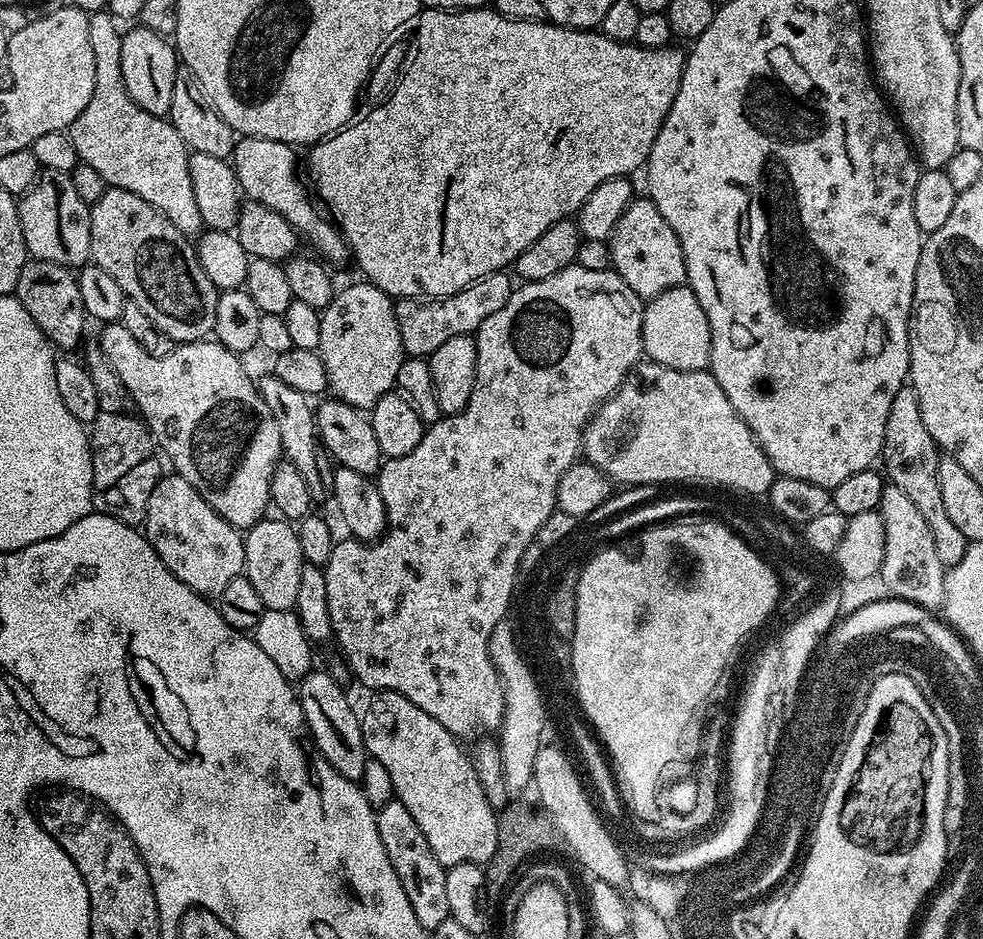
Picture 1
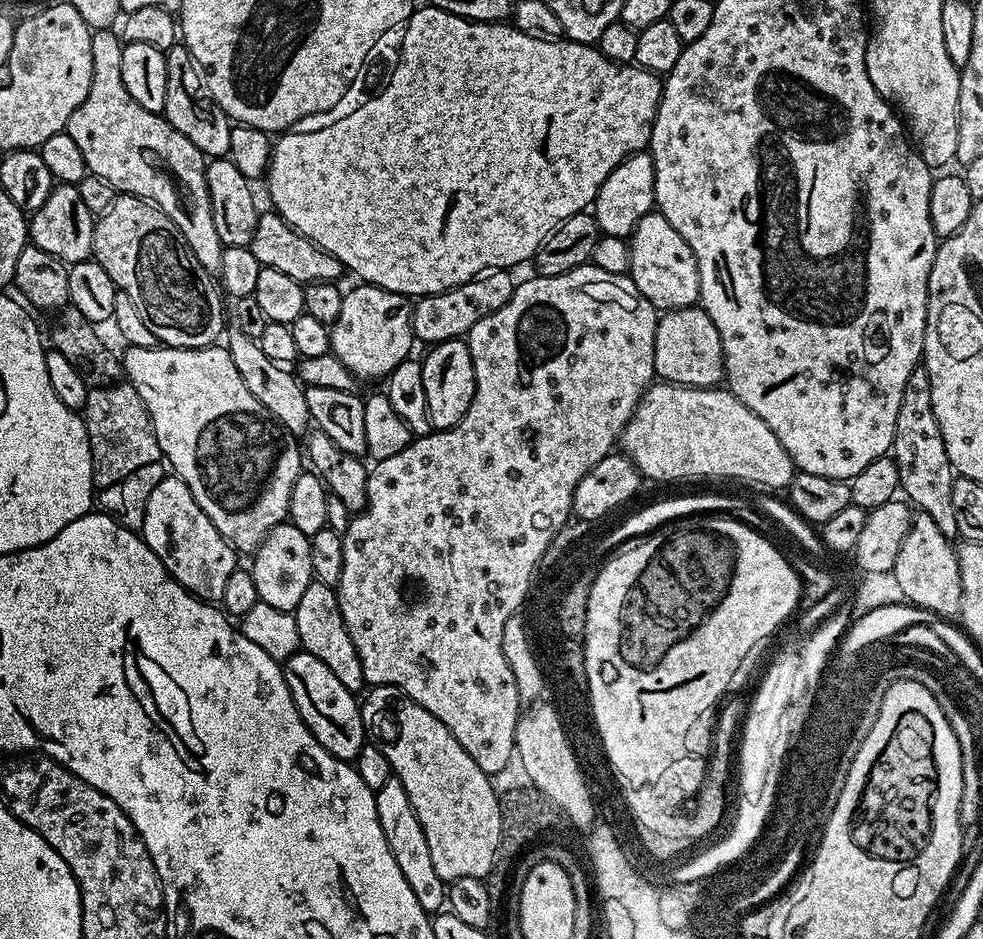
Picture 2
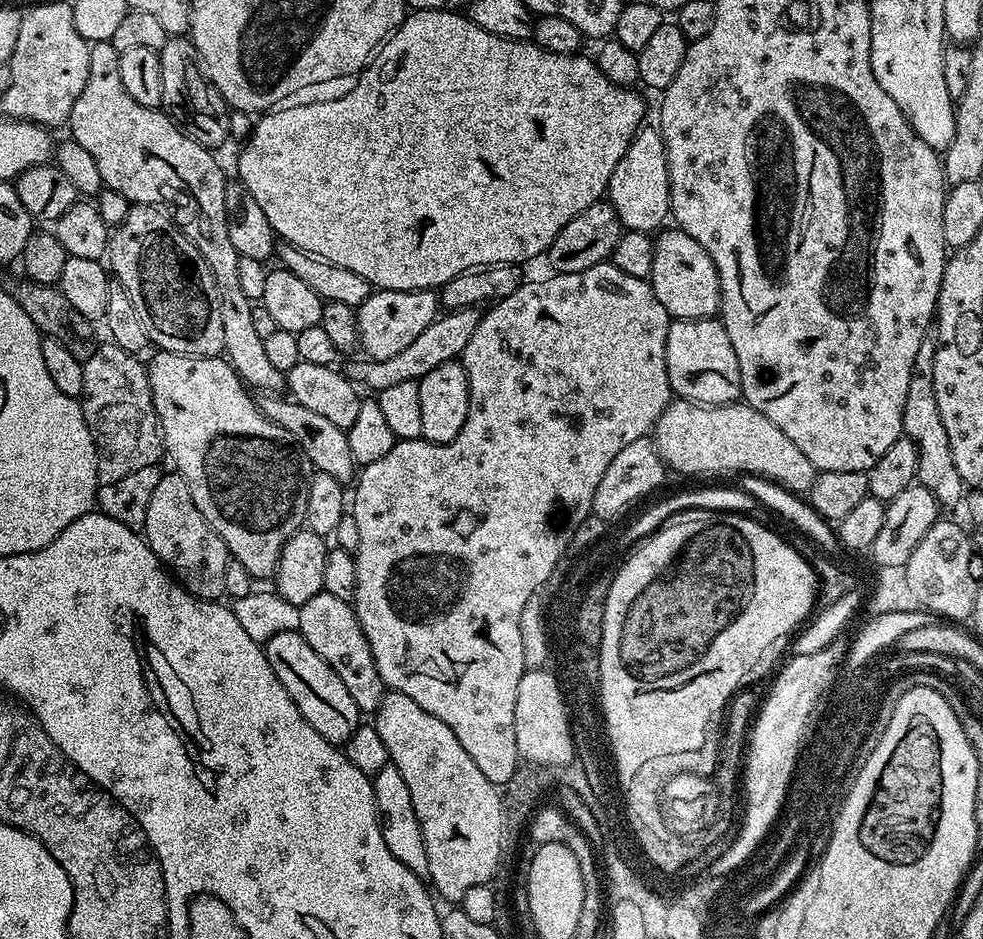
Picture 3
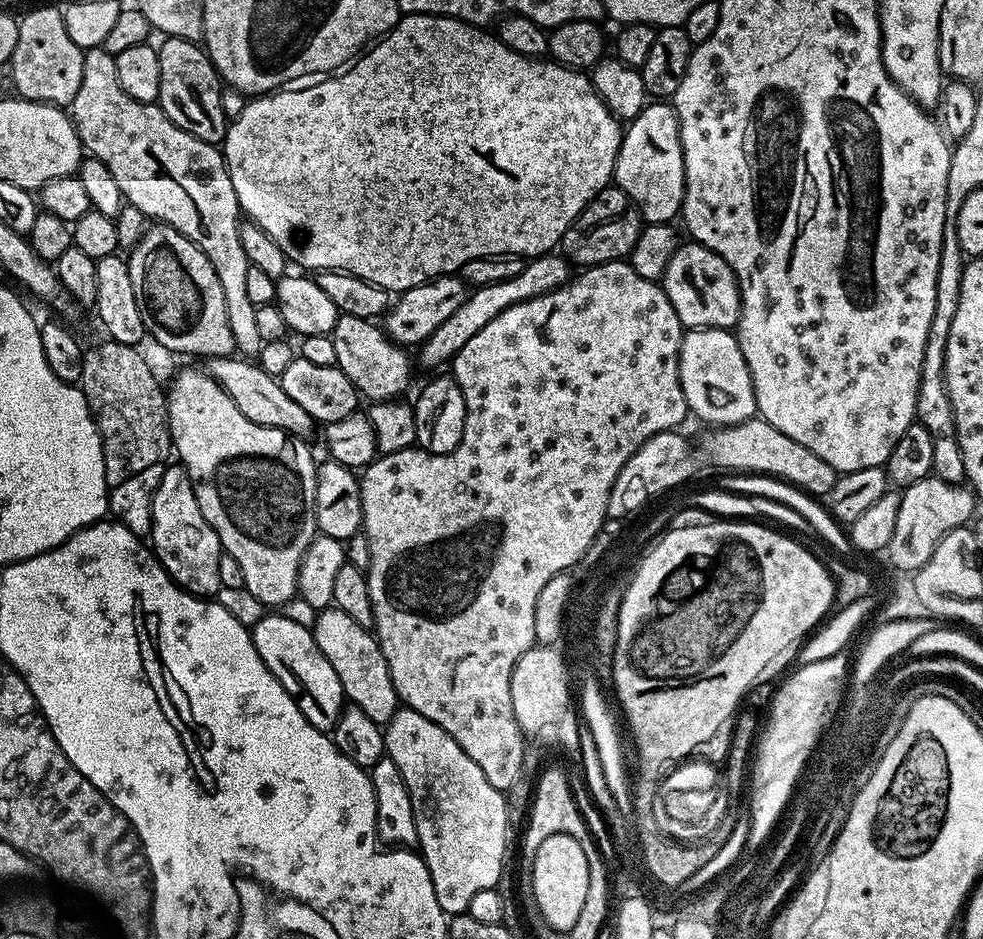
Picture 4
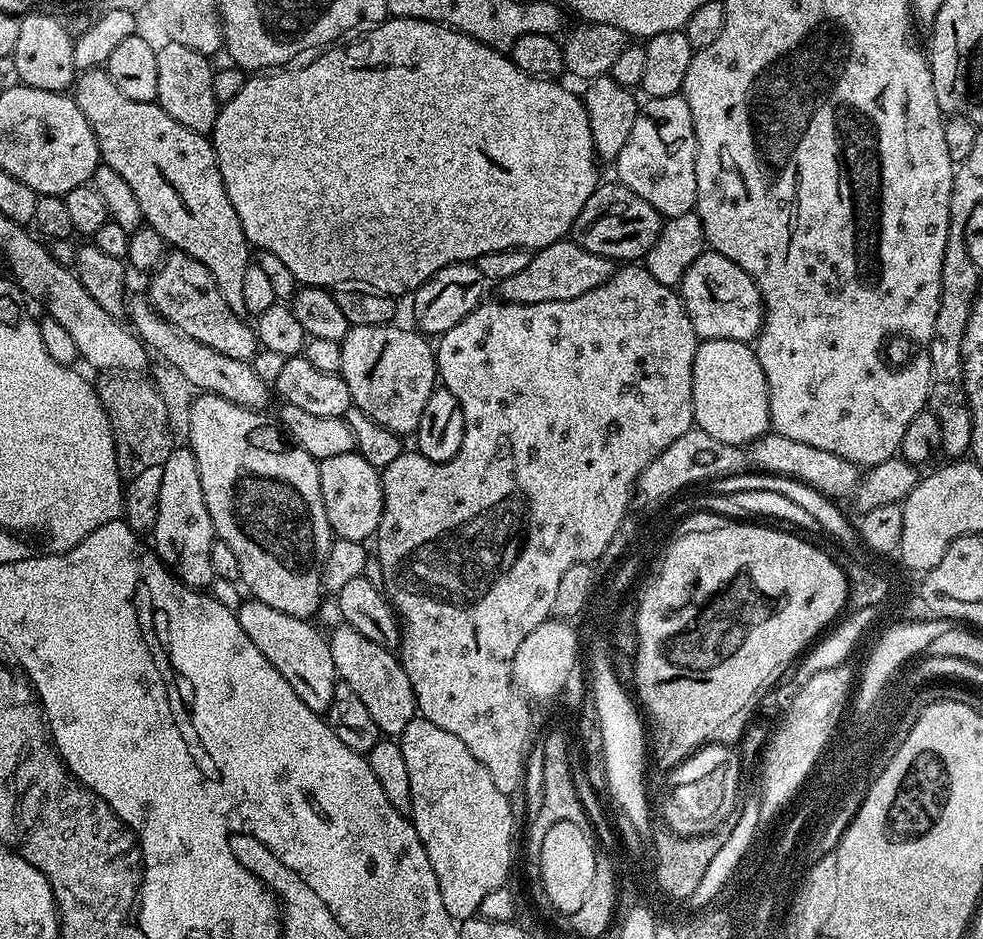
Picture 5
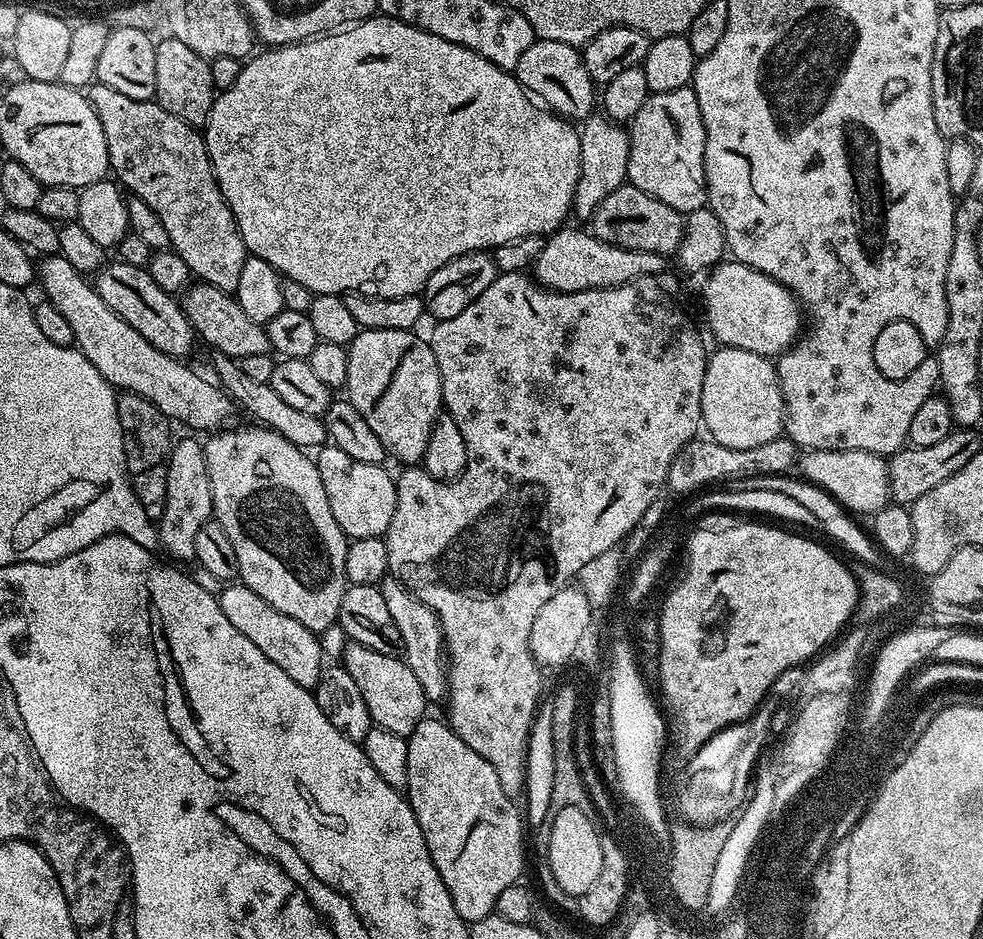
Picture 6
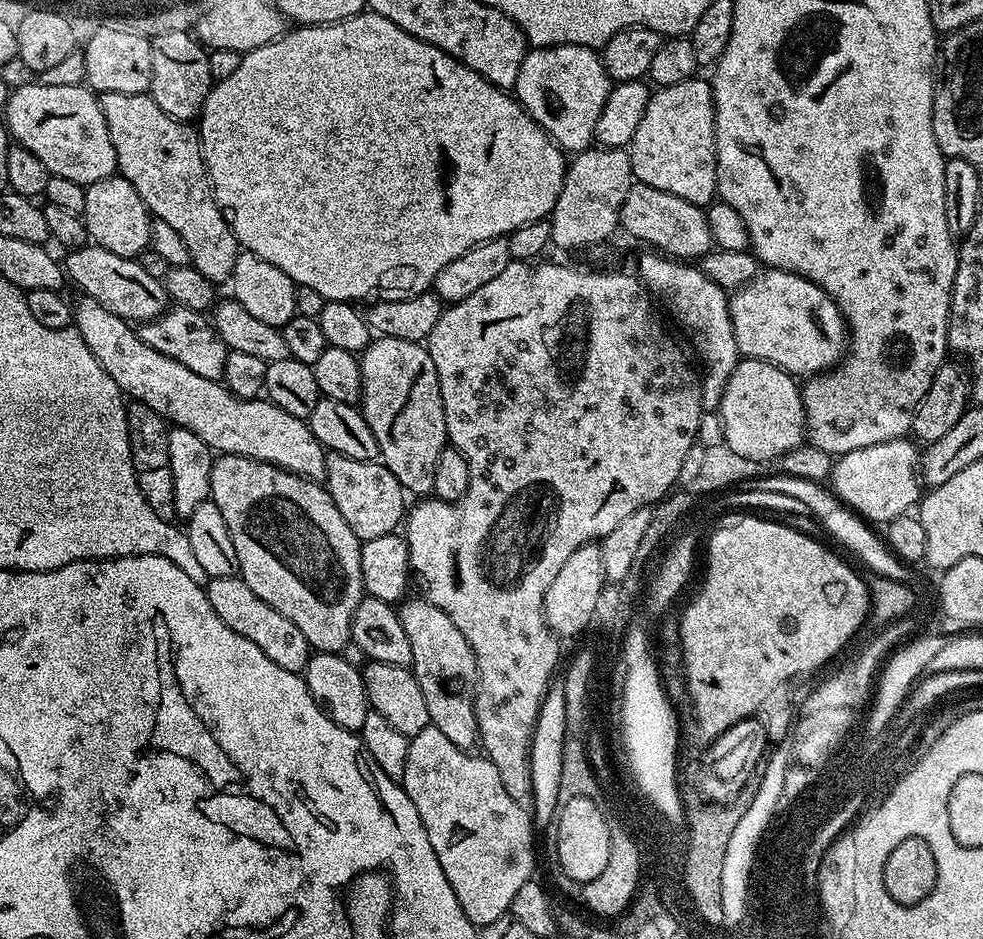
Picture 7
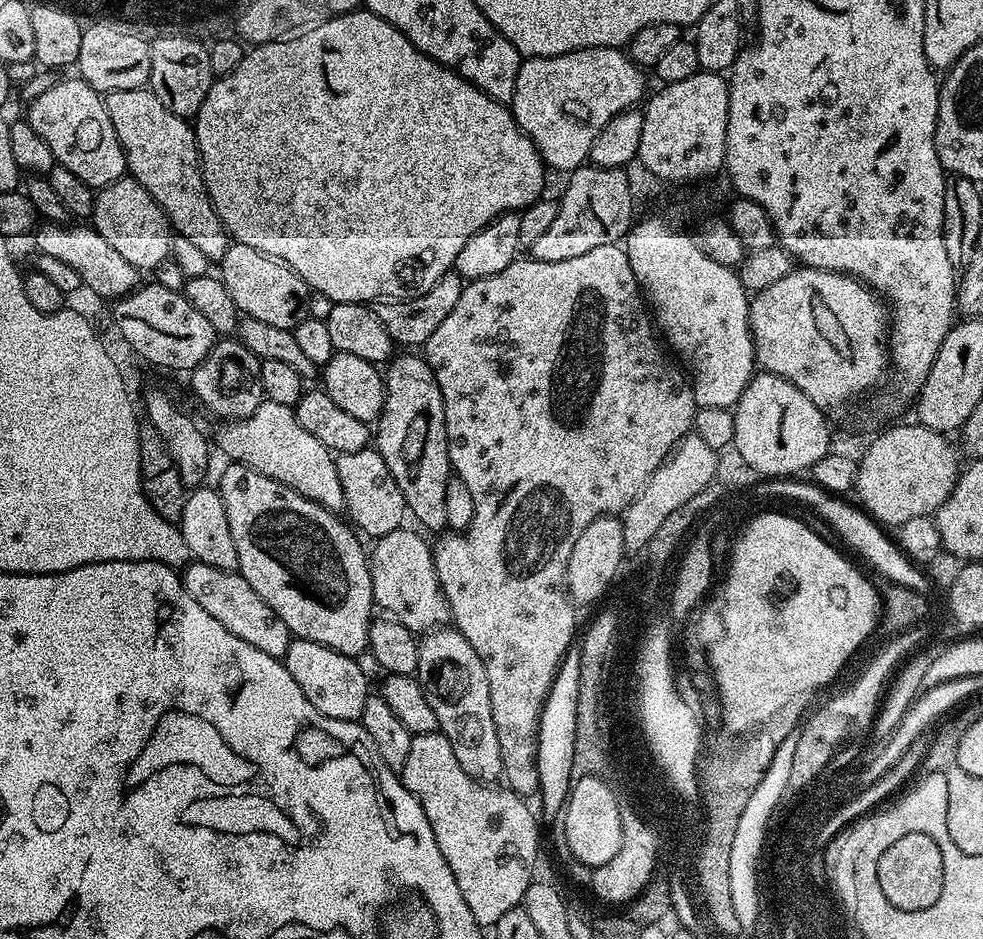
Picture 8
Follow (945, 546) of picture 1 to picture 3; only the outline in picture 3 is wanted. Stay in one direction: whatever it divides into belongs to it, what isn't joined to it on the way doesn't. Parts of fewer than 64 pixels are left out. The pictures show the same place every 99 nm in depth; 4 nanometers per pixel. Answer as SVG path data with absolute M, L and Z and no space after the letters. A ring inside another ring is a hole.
M929 334L918 346L918 358L914 358L910 390L906 390L906 406L902 410L903 435L916 444L916 479L930 494L934 494L941 509L948 510L966 496L966 485L954 466L954 454L950 454L950 438L946 438L946 426L942 426L942 414L938 414L938 398L934 398L934 354L936 337Z

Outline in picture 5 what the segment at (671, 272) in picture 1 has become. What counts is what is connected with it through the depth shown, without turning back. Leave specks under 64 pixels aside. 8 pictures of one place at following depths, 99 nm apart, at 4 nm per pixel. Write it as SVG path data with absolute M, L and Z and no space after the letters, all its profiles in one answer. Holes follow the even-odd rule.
M706 250L690 262L690 270L686 270L678 291L700 340L752 342L759 336L764 325L764 304L760 301L760 291L754 278L750 278L742 266L730 262L730 258Z

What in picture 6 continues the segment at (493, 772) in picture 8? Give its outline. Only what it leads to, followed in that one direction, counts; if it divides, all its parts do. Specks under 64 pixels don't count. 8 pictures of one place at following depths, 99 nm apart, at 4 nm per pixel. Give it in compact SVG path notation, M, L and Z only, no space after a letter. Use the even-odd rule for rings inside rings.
M387 575L378 585L382 599L390 609L390 614L394 618L394 623L398 625L398 634L402 634L404 651L402 659L408 663L410 670L414 670L414 678L424 691L425 701L443 701L448 695L448 673L446 671L446 645L442 626L430 606L418 602L410 590L406 590L399 584L392 575Z

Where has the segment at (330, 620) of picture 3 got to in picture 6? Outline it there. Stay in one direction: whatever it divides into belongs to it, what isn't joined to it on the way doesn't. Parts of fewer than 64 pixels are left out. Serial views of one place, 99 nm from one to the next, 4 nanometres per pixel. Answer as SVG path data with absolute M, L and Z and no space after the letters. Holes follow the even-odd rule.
M348 642L345 645L342 667L350 678L354 678L362 698L366 698L366 710L370 710L373 725L407 738L414 726L418 726L418 722L426 716L424 691L418 678L414 678L414 670L410 670L408 663L400 656L378 654L378 650L370 650L370 646L361 644Z

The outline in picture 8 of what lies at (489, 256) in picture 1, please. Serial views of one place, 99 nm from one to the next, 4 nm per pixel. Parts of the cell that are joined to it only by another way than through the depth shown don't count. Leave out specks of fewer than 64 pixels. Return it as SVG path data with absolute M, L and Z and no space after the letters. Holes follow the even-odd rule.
M353 10L332 14L324 19L317 22L314 30L306 30L306 34L302 34L302 38L274 40L271 44L255 45L251 50L245 51L242 62L238 62L238 66L234 66L234 70L230 74L213 79L210 90L194 117L196 145L200 151L200 167L204 170L204 181L208 187L212 205L218 218L224 223L229 237L235 243L242 246L254 246L254 250L282 261L286 266L290 266L290 270L294 270L294 274L298 274L298 278L302 278L302 282L308 284L312 292L326 294L326 298L330 298L337 304L368 304L385 298L420 296L432 287L433 280L438 279L440 275L455 265L462 246L466 246L466 242L470 242L470 238L474 238L474 234L478 234L478 230L482 230L490 221L495 220L498 216L503 216L505 212L519 213L545 195L544 172L546 173L546 165L544 159L540 157L540 152L534 146L531 138L518 126L518 122L512 116L512 109L507 103L490 98L485 92L474 87L470 81L463 80L456 72L451 72L446 66L434 62L434 58L422 54L422 50L418 50L409 42L406 34L402 34L397 28L390 26L390 22L378 18L378 14L367 10Z

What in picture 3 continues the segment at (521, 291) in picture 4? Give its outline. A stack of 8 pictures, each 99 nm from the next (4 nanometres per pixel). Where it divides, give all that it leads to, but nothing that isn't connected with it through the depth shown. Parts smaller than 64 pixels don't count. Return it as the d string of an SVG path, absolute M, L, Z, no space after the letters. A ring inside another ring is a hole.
M475 308L451 309L439 315L434 323L431 323L426 330L422 330L418 337L406 346L405 350L399 351L393 357L382 360L370 360L359 358L344 366L344 374L352 383L363 387L372 388L379 392L395 383L406 381L419 381L422 377L440 366L442 362L457 359L464 351L466 344L477 329L481 318L481 311Z

